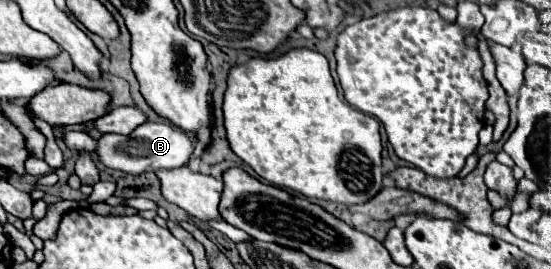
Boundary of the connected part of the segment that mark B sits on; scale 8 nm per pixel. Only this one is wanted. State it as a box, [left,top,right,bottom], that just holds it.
[96,123,192,175]

